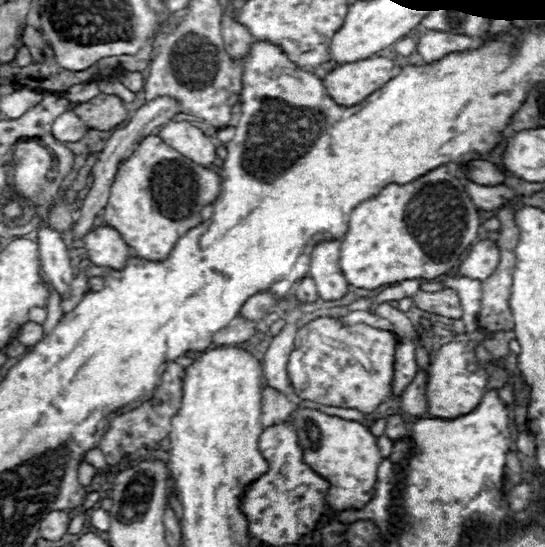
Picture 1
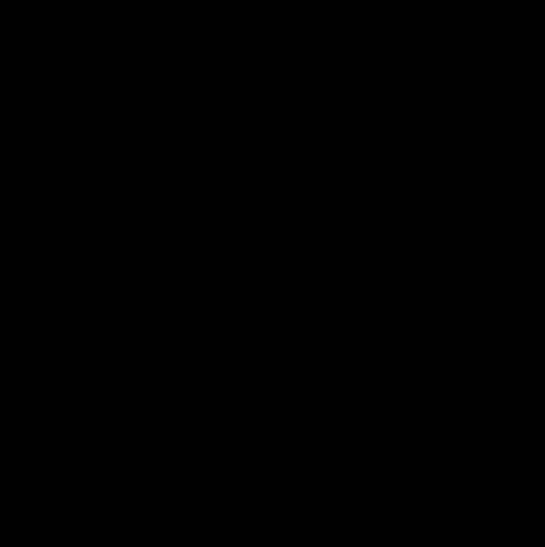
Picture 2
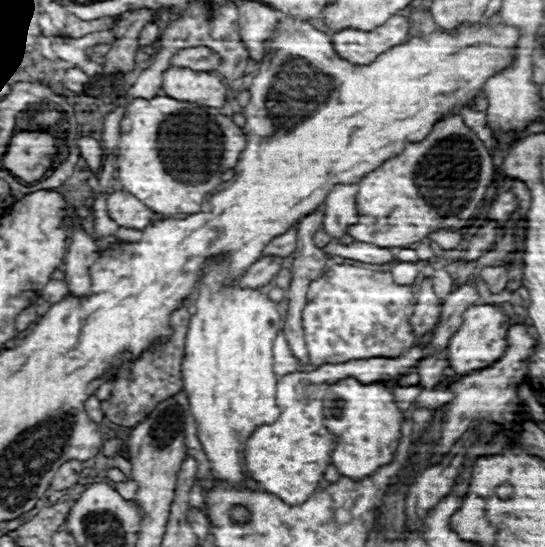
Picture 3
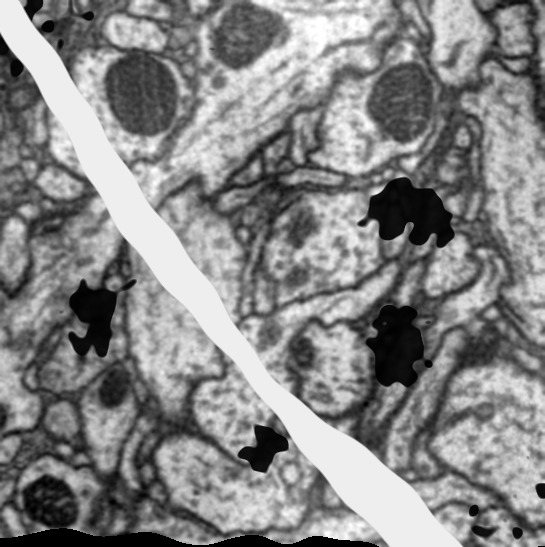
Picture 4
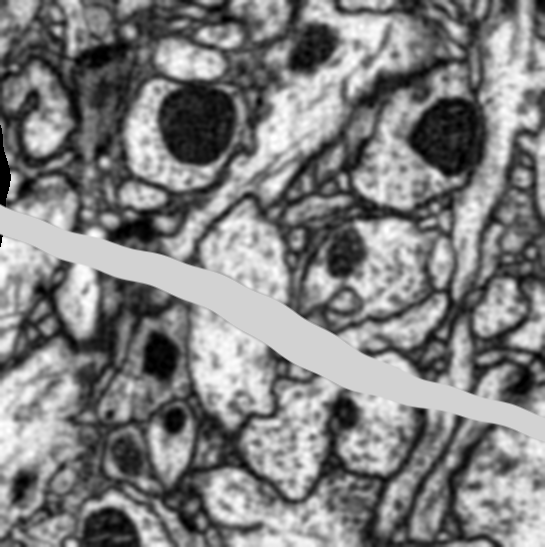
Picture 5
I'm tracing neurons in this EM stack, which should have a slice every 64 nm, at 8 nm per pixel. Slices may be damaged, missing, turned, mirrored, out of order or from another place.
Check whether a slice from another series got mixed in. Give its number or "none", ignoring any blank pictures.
none

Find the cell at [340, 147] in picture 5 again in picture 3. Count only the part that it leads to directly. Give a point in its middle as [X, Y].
[308, 261]

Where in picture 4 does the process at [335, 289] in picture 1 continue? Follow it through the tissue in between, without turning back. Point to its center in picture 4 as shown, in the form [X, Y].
[304, 127]

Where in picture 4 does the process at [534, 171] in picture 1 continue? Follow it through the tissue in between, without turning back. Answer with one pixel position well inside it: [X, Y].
[513, 24]

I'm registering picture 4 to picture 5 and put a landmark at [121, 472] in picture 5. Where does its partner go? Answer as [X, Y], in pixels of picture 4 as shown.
[58, 439]

